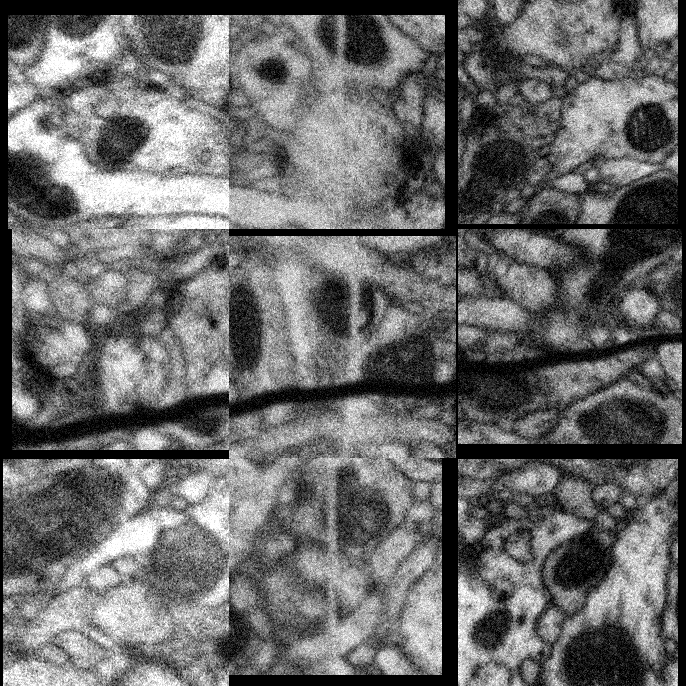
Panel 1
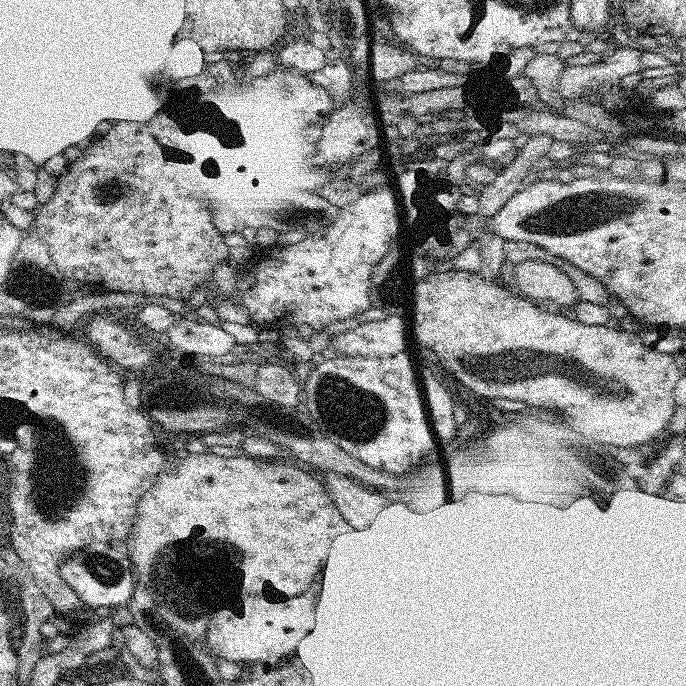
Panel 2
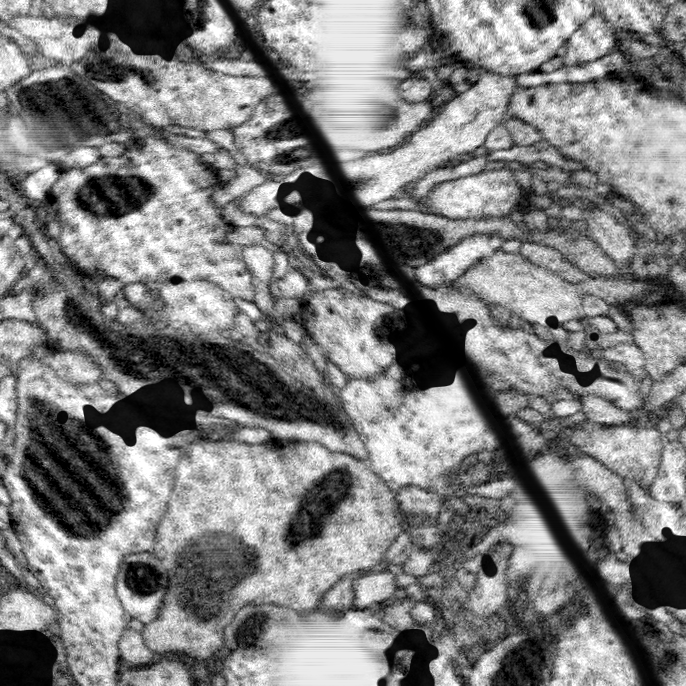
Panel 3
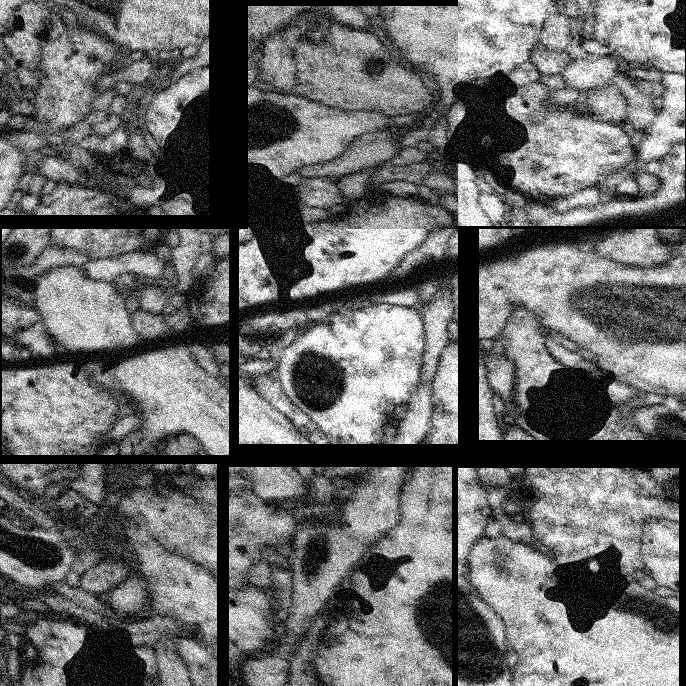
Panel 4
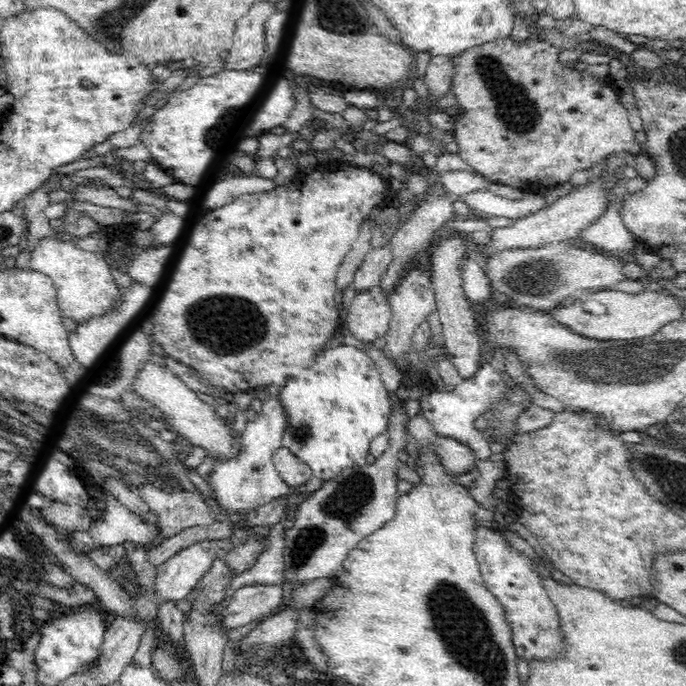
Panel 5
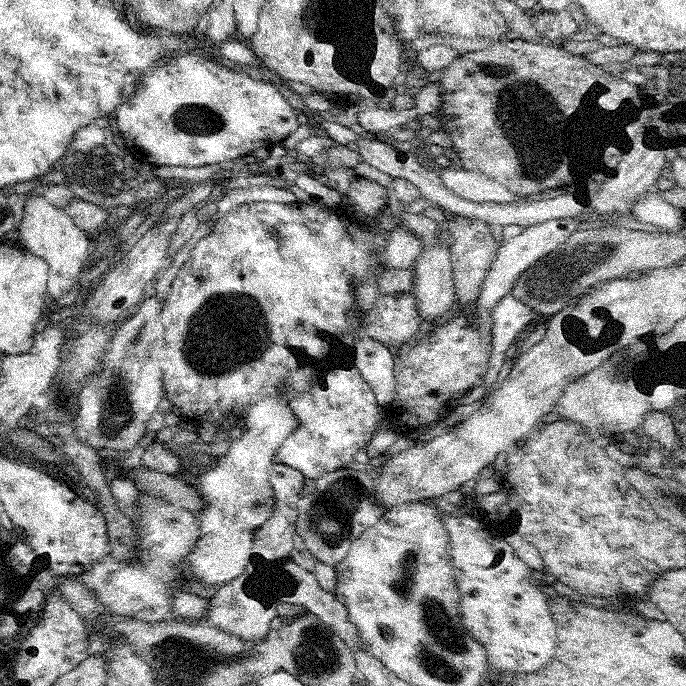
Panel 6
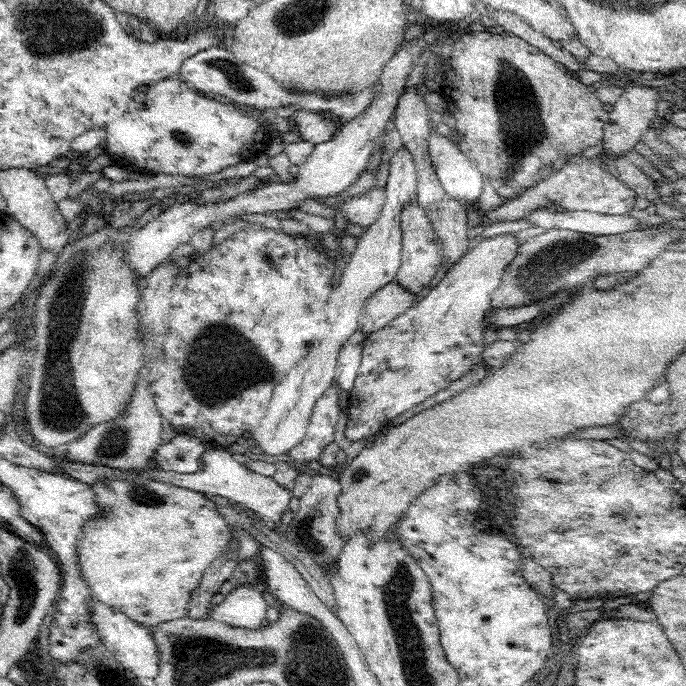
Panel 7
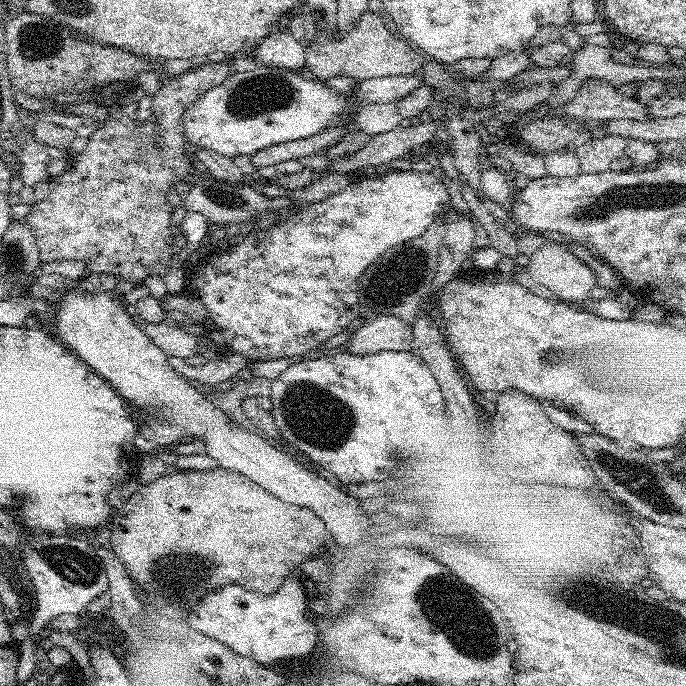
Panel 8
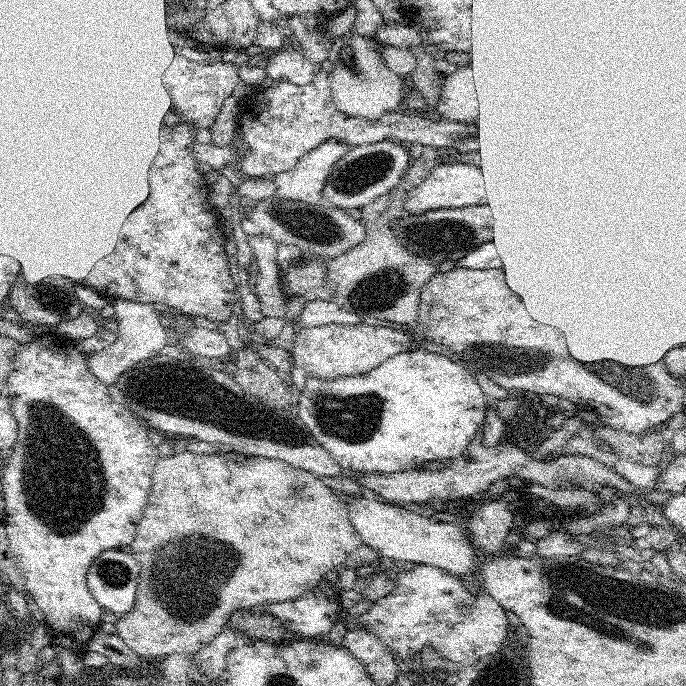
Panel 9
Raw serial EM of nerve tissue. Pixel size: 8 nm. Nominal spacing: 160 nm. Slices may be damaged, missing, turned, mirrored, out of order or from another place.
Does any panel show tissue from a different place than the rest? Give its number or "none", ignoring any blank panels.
1

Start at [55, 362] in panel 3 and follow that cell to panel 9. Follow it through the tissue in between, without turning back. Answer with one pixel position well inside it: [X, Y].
[140, 336]

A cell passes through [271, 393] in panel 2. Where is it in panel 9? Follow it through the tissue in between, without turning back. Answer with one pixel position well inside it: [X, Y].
[257, 378]

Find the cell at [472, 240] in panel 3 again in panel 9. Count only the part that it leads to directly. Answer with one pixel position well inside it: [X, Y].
[492, 255]

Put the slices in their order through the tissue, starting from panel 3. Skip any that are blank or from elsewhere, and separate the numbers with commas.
3, 9, 2, 8, 4, 5, 6, 7

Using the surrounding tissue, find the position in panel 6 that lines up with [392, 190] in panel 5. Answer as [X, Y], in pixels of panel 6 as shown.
[413, 205]

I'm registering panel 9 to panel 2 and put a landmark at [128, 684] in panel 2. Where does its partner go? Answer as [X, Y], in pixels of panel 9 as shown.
[120, 685]

